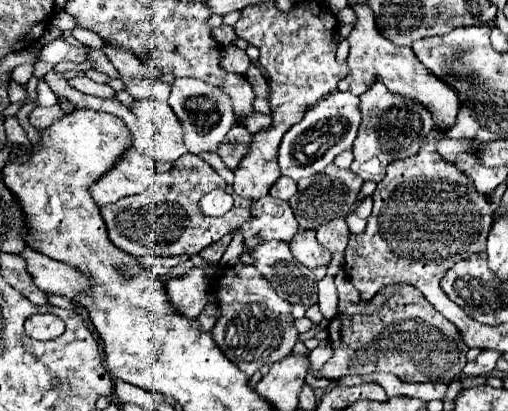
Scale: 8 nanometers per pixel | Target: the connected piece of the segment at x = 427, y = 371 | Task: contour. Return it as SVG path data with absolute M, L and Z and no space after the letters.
M398 284L398 290L370 316L334 316L328 324L328 342L334 354L320 370L324 378L390 372L404 382L450 384L462 374L468 352L468 346L462 342L454 324L436 312L410 284Z

